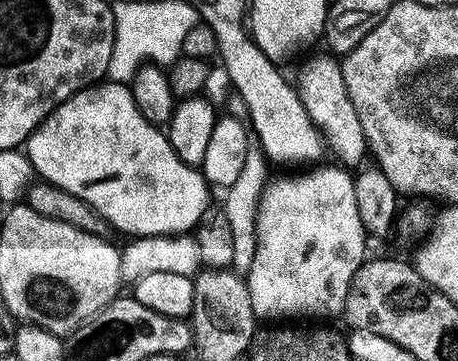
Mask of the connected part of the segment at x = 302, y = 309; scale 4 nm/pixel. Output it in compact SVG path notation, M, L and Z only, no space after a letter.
M317 165L306 175L289 175L286 179L274 178L265 189L265 195L261 198L261 207L257 210L257 252L255 261L247 273L247 282L249 292L251 293L251 305L255 309L258 320L281 319L277 321L293 321L289 319L325 319L328 315L344 316L347 297L351 293L351 285L355 281L355 273L367 262L365 255L365 239L367 232L363 221L359 217L359 201L357 200L357 184L354 176L348 170L340 166L325 167L326 165Z

